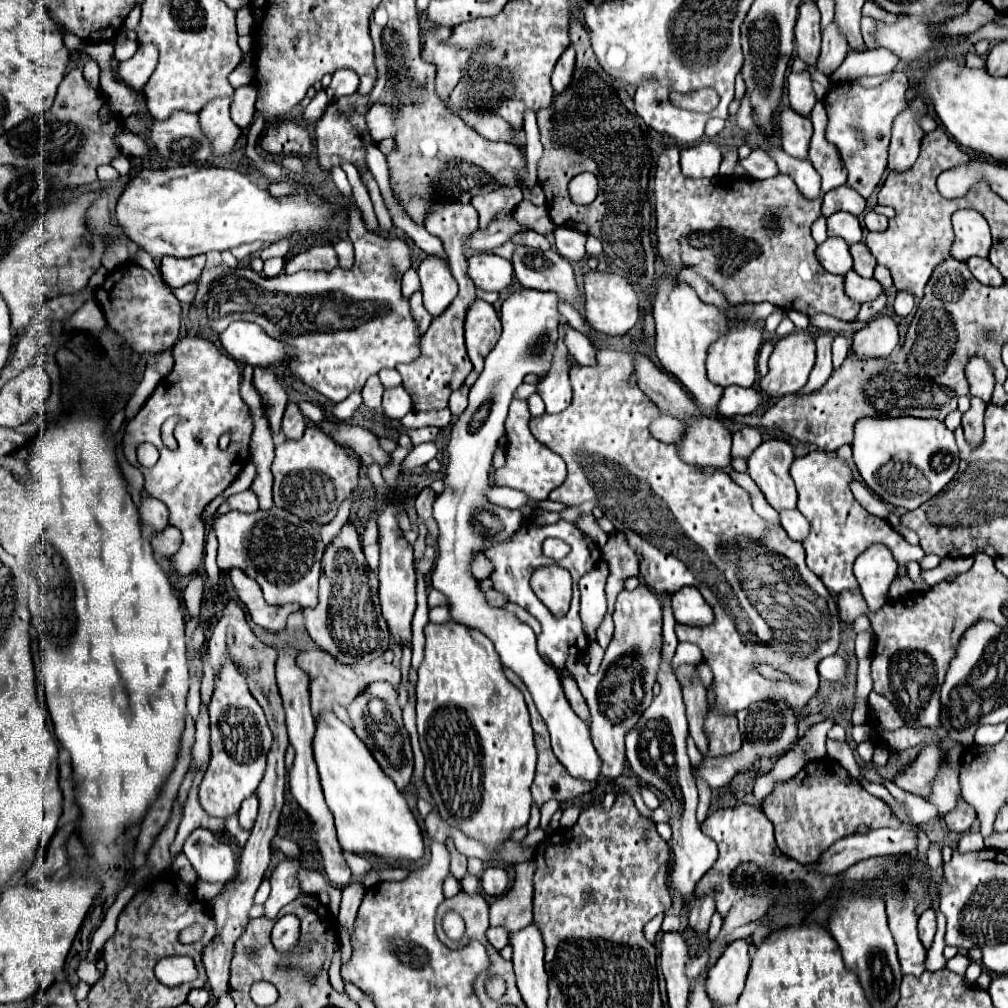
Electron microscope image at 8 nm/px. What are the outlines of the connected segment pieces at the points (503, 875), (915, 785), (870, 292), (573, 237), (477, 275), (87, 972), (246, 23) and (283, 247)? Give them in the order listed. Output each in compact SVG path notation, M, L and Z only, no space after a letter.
M490 866L482 872L482 888L488 896L502 896L508 892L508 884L510 884L510 878L508 878L508 872L506 868L502 866Z
M938 744L926 746L918 758L914 760L914 764L896 776L896 786L900 786L902 790L920 796L924 800L930 798L932 794L932 786L934 786L934 778L940 770L940 766L946 762L946 750L940 748Z
M852 270L846 274L844 288L846 288L846 294L850 296L850 300L854 300L858 304L870 302L870 300L874 300L882 292L882 286L874 278L866 280L866 278L854 274Z
M558 228L554 232L554 238L556 238L556 248L558 252L566 258L566 260L582 260L586 256L586 250L584 250L584 244L586 244L586 234L578 232L578 230L572 230L572 228Z
M476 254L468 264L468 276L484 292L502 292L512 284L512 264L496 254Z
M82 962L80 968L78 968L78 976L80 976L80 980L88 982L90 986L102 977L96 965L92 964L92 962Z
M249 6L244 7L237 12L236 27L239 36L251 34L254 28L254 20Z
M288 240L274 242L272 246L268 246L268 248L262 248L262 250L260 250L260 258L262 258L262 260L274 258L274 256L280 256L280 258L284 258L284 256L286 256L286 252L288 252L288 248L290 248L290 242L288 242Z

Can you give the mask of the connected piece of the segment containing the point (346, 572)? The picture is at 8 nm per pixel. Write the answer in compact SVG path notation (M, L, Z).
M346 522L340 534L326 546L322 558L322 576L318 590L318 606L306 608L306 630L310 638L324 650L342 660L354 664L358 660L372 660L388 650L388 624L378 612L368 578L368 564L362 552L358 532L352 522Z

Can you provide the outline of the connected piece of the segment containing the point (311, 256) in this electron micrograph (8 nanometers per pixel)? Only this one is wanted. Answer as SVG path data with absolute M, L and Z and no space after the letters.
M322 244L322 246L310 246L304 252L296 254L292 260L286 262L284 272L294 274L298 270L332 270L336 266L338 262L332 244Z

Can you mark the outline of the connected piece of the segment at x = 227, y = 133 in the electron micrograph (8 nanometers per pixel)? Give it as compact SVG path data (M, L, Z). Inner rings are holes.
M230 96L214 98L200 112L202 130L210 136L216 156L230 154L240 136L240 128L230 118L230 104Z

